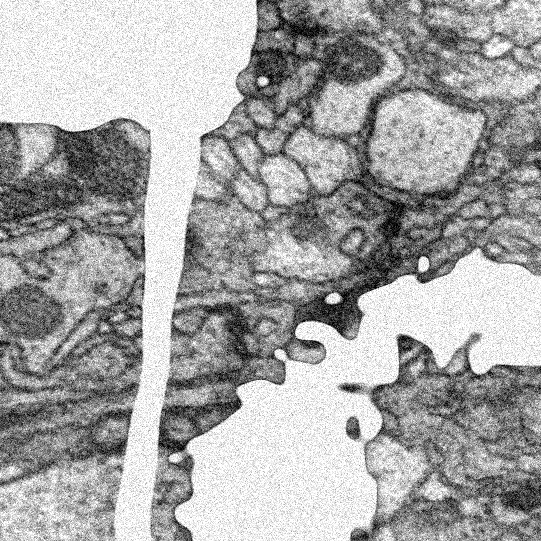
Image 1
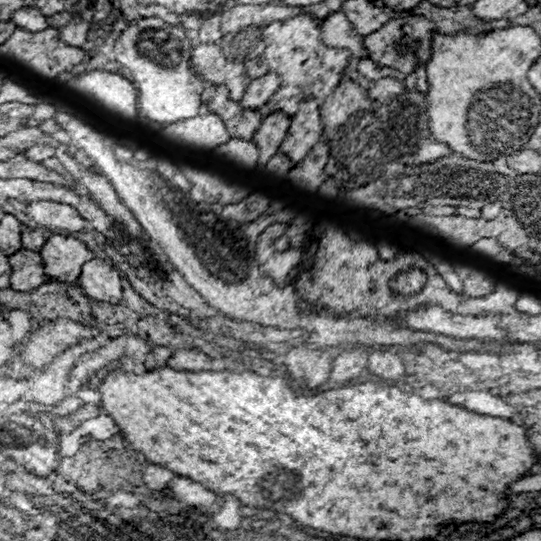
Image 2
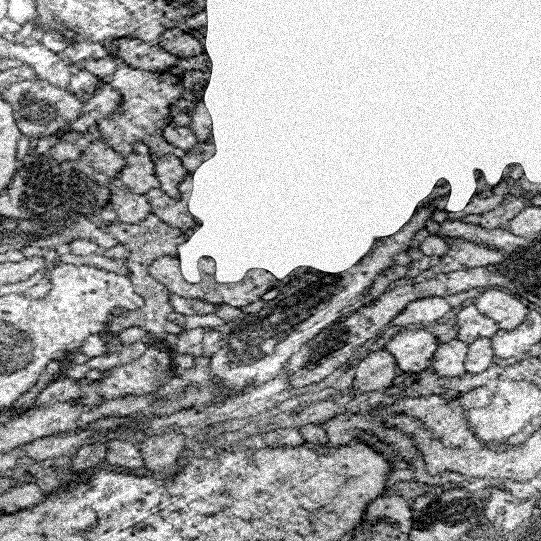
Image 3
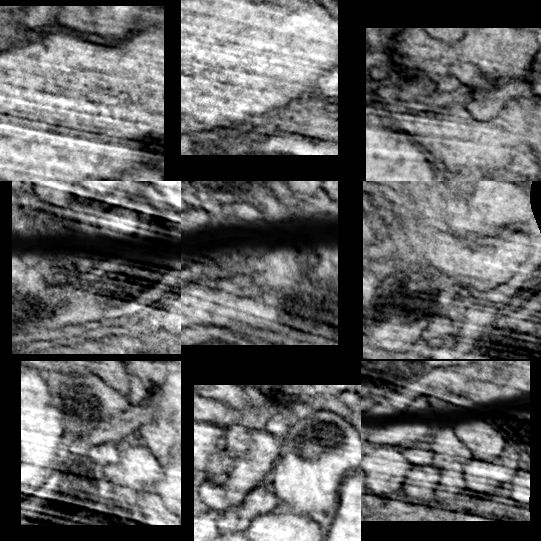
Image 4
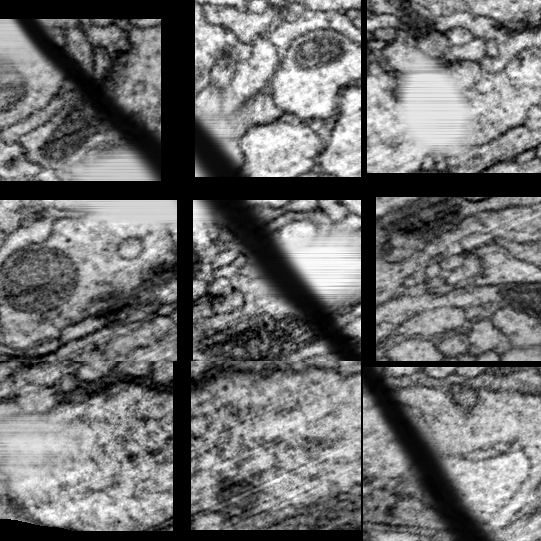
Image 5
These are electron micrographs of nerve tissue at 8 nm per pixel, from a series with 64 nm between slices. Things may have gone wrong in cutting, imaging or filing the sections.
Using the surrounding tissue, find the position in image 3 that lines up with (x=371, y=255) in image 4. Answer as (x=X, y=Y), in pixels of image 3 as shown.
(x=402, y=478)

